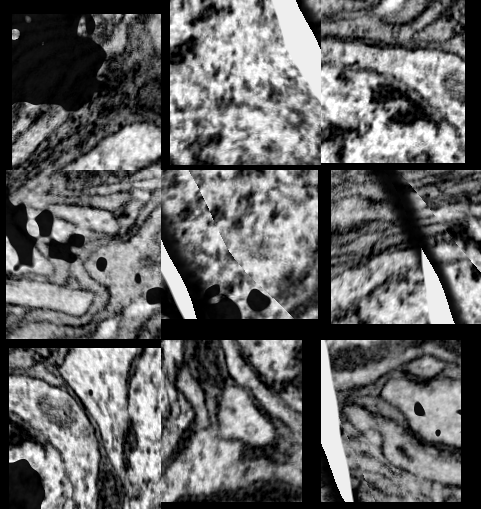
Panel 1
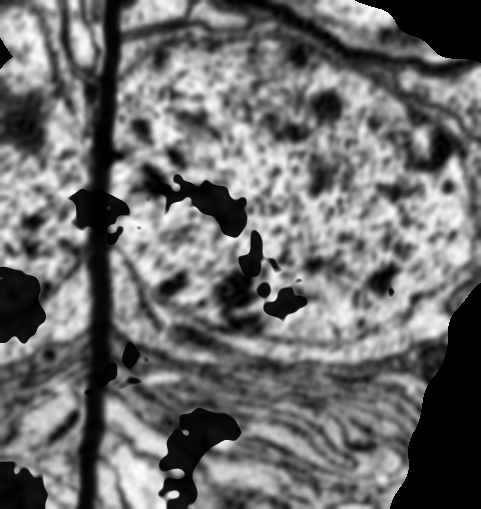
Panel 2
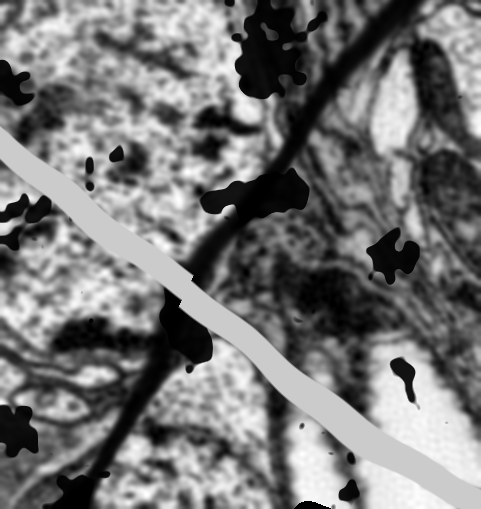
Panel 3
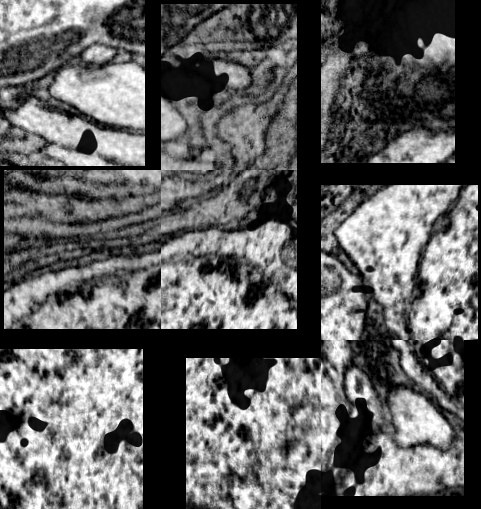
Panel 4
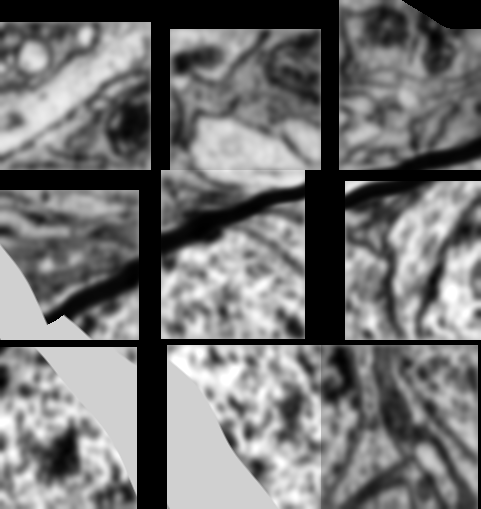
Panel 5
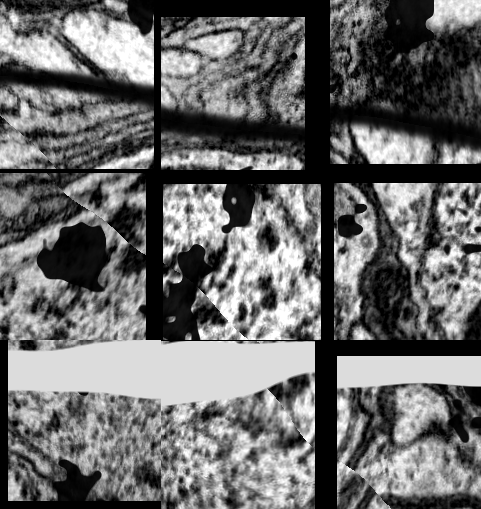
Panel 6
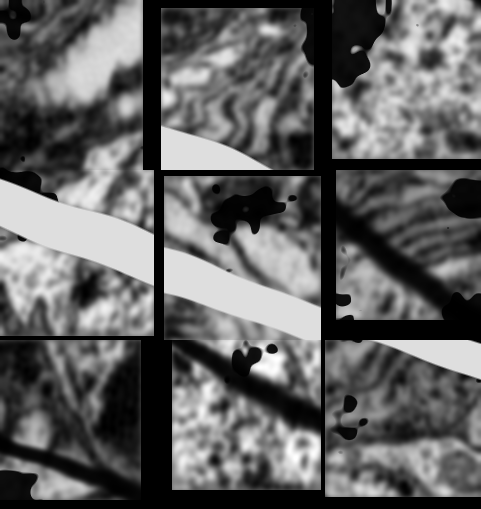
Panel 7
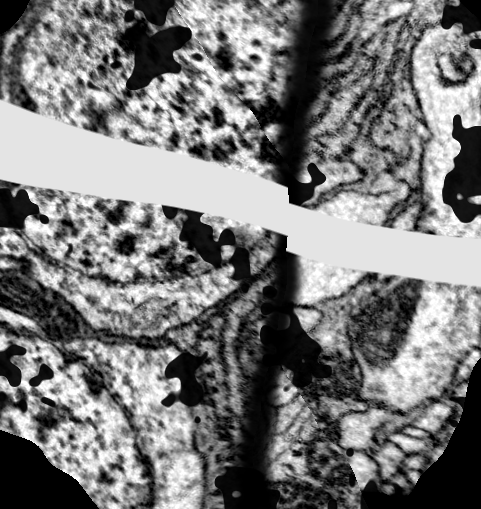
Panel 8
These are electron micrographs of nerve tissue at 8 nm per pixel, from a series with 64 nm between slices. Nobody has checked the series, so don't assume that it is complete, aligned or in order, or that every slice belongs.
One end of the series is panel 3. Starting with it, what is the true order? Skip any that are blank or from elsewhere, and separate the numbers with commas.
3, 7, 6, 4, 1, 8, 2, 5

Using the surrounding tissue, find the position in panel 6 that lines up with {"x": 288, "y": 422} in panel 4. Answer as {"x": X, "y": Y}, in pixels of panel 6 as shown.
{"x": 256, "y": 403}

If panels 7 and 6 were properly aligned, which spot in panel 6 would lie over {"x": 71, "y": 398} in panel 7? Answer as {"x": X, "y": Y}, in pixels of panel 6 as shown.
{"x": 430, "y": 323}

